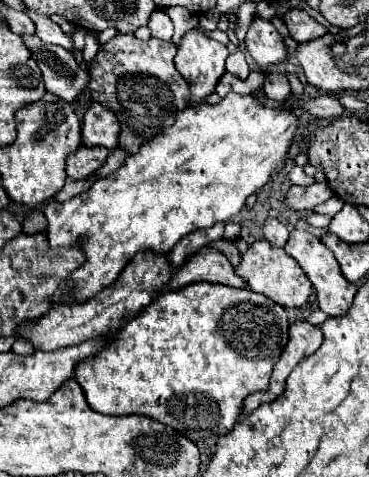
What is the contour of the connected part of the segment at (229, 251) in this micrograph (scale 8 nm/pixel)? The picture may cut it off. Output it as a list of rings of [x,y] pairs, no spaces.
[[[221,240],[221,242],[213,242],[213,246],[215,248],[219,248],[229,260],[231,260],[231,264],[233,266],[237,266],[239,264],[239,260],[241,260],[241,254],[239,254],[239,250],[237,250],[237,246],[231,242],[231,240]]]

